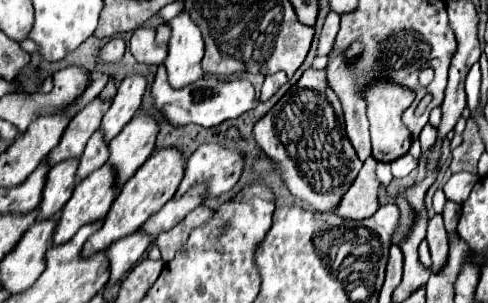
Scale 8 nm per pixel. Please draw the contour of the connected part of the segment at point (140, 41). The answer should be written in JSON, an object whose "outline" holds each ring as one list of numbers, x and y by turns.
{"outline":[[146,26,134,30,130,40,130,50,136,62,142,62,142,64,158,66,168,56,168,46,156,44,156,28,146,28]]}

